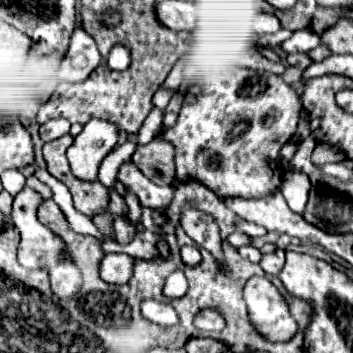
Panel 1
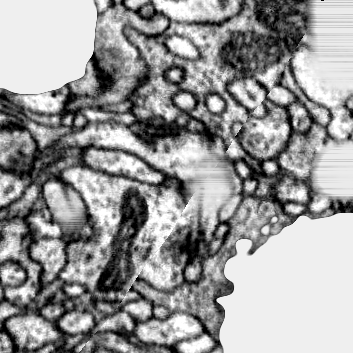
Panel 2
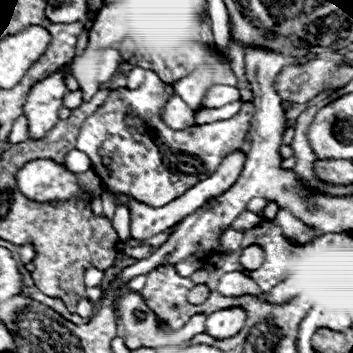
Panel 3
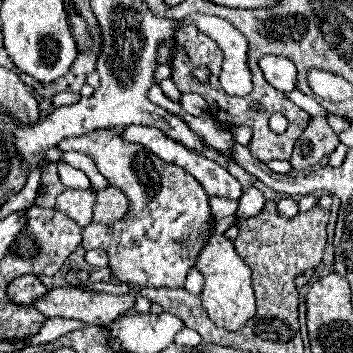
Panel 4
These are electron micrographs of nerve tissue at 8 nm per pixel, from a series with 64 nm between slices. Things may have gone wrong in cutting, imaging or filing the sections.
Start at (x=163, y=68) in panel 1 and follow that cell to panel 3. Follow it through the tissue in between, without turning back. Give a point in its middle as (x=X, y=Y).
(x=67, y=238)

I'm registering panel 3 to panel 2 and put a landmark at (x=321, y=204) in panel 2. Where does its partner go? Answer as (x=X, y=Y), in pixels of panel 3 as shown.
(x=83, y=306)

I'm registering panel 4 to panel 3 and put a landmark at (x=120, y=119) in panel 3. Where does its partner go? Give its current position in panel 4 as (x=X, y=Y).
(x=136, y=255)

